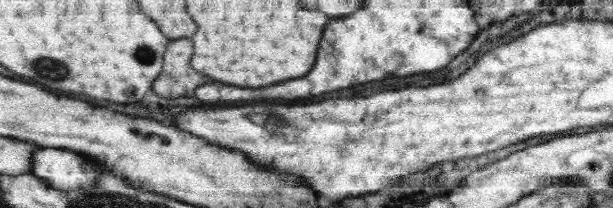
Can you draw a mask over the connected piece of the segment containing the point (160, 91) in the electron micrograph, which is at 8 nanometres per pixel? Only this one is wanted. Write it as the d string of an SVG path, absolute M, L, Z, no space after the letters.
M179 39L173 41L173 45L167 45L163 73L153 83L153 91L157 95L167 99L177 99L195 91L199 85L211 83L207 75L201 75L199 71L189 67L191 55L193 55L193 45L189 39Z

